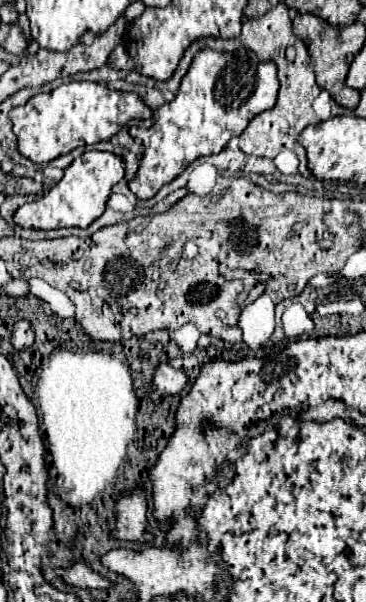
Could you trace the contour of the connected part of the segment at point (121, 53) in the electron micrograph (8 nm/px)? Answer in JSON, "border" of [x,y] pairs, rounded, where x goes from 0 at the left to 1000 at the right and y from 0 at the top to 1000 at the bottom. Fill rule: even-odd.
{"border":[[[325,73],[298,93],[298,110],[309,110],[314,116],[331,116],[347,106],[347,100],[352,100],[352,86],[347,86],[342,73]]]}

